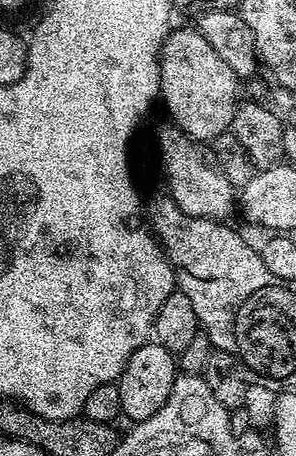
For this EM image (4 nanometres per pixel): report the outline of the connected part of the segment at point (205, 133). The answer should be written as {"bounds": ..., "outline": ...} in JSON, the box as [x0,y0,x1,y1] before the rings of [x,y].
{"bounds":[158,29,240,144],"outline":[[[171,29],[162,45],[162,55],[158,58],[158,71],[160,72],[161,105],[166,105],[170,113],[169,121],[177,126],[183,134],[188,135],[199,144],[213,143],[216,136],[227,133],[234,119],[234,109],[240,101],[238,85],[240,79],[232,72],[223,57],[209,44],[209,37],[202,35],[198,30]]]}

